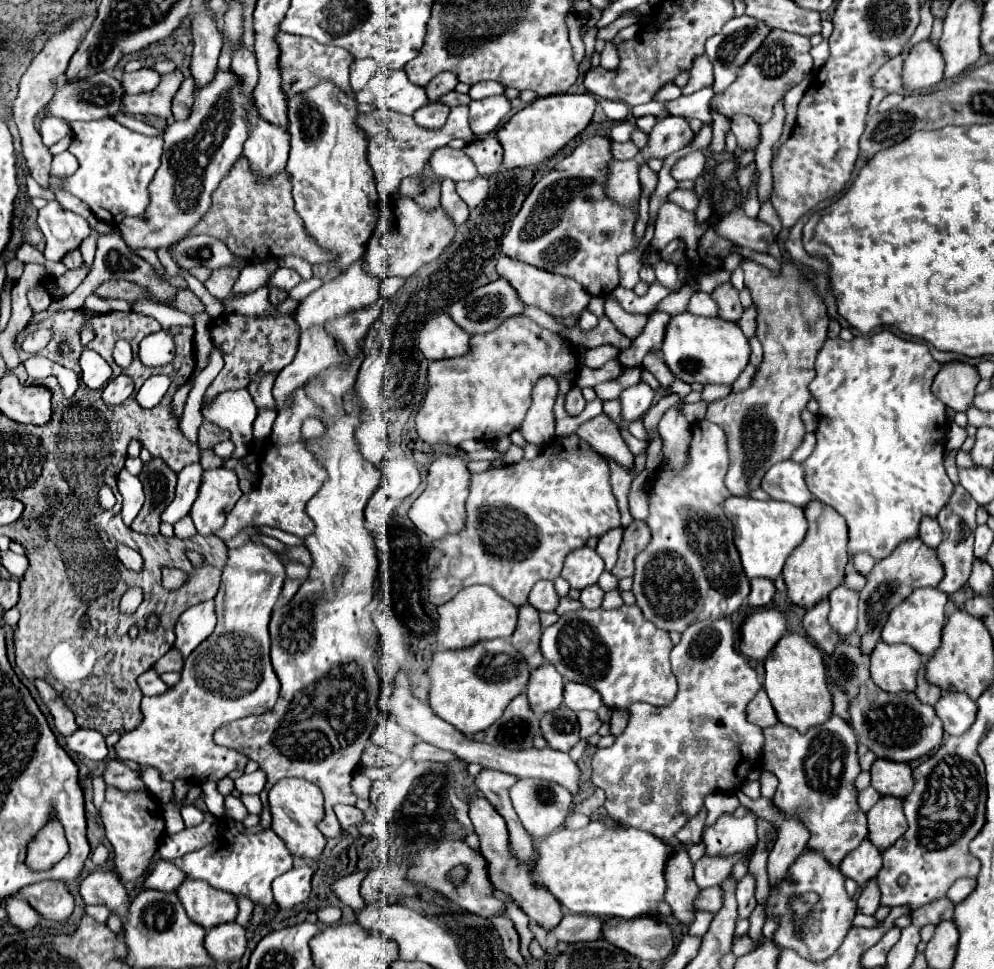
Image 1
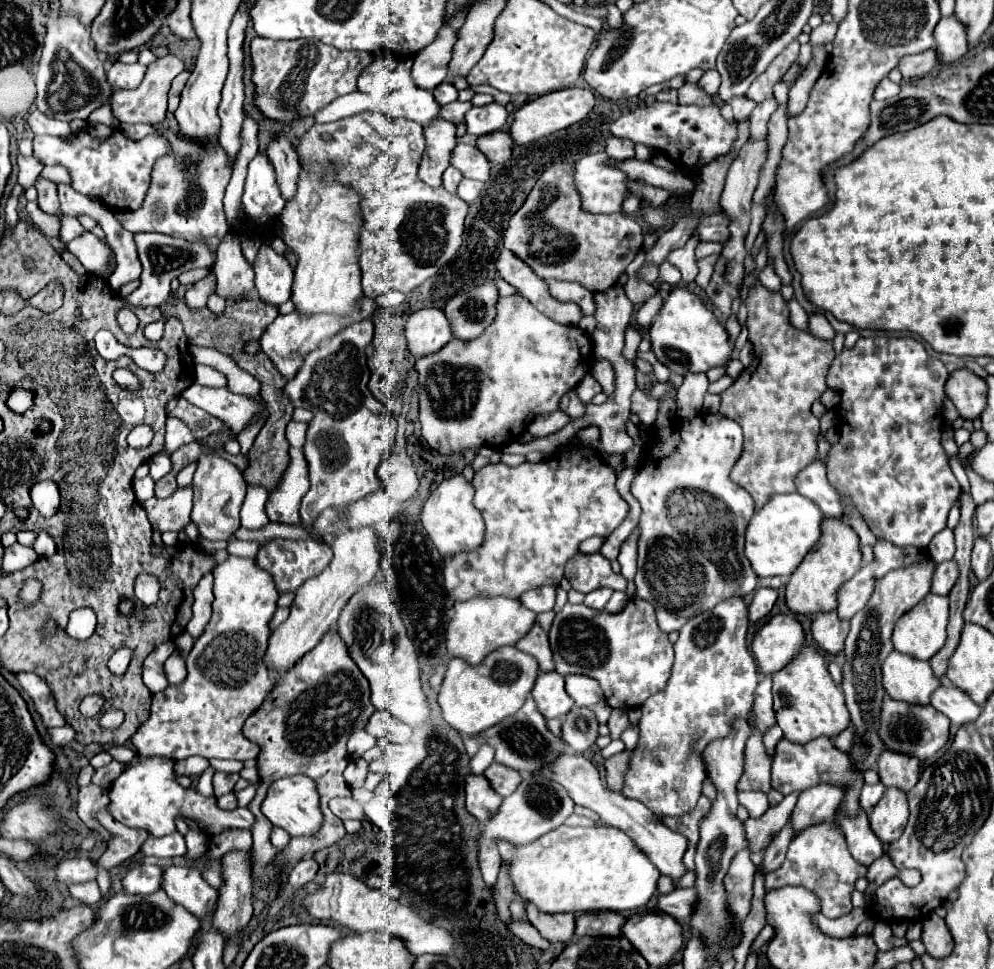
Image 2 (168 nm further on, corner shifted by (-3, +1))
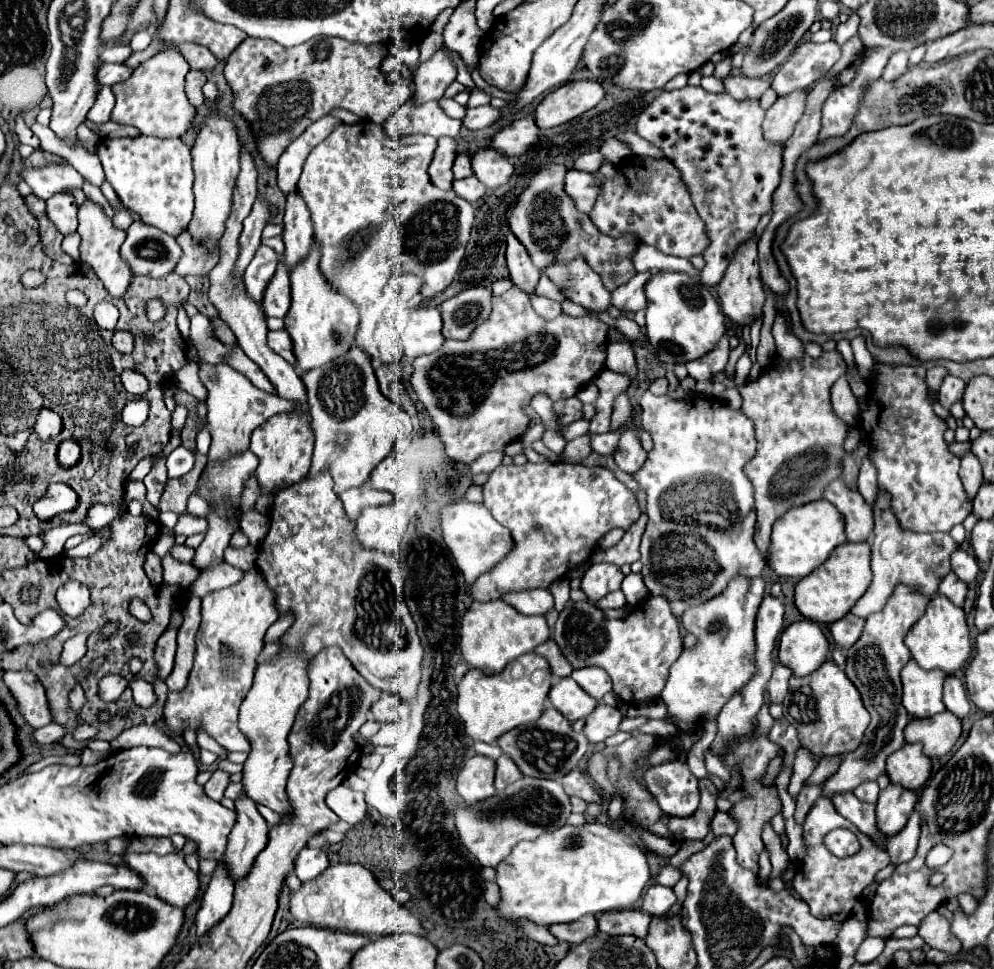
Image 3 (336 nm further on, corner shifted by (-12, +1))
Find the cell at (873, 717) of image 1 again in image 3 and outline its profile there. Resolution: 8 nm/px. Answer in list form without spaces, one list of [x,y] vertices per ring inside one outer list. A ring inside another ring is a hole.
[[[944,710],[930,718],[912,716],[906,730],[908,744],[922,744],[928,758],[940,758],[948,754],[962,734],[962,724],[958,716]]]

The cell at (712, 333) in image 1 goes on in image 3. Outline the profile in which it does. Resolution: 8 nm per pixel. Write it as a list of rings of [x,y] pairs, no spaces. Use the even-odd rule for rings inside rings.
[[[658,272],[646,284],[646,334],[658,358],[666,364],[686,364],[712,352],[726,334],[724,314],[712,292],[688,274]]]

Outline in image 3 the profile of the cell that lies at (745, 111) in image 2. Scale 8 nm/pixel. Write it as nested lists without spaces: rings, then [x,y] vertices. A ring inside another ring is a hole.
[[[728,76],[724,80],[726,92],[736,100],[758,100],[768,88],[768,80],[744,80],[744,76]]]

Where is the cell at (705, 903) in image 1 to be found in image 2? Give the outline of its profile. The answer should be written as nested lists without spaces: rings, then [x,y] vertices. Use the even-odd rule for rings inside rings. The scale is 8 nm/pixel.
[[[677,888],[669,894],[657,896],[657,908],[669,916],[675,916],[677,920],[689,918],[695,902],[697,902],[695,888]]]

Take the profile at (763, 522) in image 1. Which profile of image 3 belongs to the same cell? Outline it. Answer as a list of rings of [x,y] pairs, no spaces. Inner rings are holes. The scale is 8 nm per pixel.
[[[814,500],[796,508],[790,508],[786,514],[782,514],[774,528],[772,528],[772,540],[768,546],[768,566],[778,576],[794,576],[804,578],[808,576],[816,566],[820,566],[830,552],[846,542],[844,534],[844,522],[838,514],[838,510],[828,500]]]

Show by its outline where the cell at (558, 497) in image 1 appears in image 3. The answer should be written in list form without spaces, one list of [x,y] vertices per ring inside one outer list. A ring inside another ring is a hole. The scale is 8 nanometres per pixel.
[[[528,462],[524,466],[500,464],[500,468],[496,468],[484,484],[484,504],[492,512],[492,516],[510,530],[514,548],[492,570],[480,574],[474,584],[466,588],[476,602],[502,600],[502,596],[508,592],[524,592],[528,588],[548,588],[552,582],[566,578],[576,564],[584,562],[606,532],[610,532],[612,528],[626,530],[642,514],[636,496],[622,482],[618,482],[608,468],[566,462]]]

